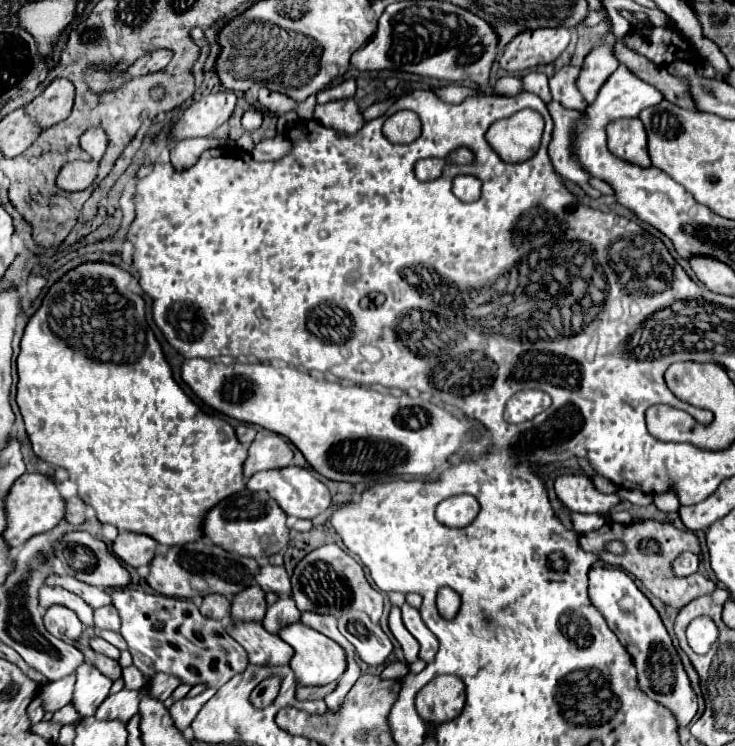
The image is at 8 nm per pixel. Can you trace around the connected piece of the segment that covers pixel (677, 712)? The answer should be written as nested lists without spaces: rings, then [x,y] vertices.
[[[593,566],[589,570],[589,598],[593,606],[605,616],[609,628],[615,632],[617,638],[625,646],[625,650],[631,654],[637,676],[639,676],[639,688],[655,702],[663,704],[673,712],[679,726],[687,726],[695,712],[697,712],[697,696],[689,684],[687,672],[681,664],[681,658],[677,650],[671,644],[671,638],[661,622],[659,612],[653,608],[653,604],[647,600],[643,592],[635,586],[635,582],[619,568],[605,568],[605,566]]]

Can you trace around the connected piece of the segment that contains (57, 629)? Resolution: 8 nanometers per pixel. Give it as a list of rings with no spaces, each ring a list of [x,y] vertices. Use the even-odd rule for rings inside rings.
[[[51,606],[43,616],[45,628],[57,638],[77,640],[83,632],[83,624],[77,614],[65,606]]]

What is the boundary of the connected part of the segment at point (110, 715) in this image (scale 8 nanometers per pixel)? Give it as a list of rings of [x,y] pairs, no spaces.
[[[123,688],[117,694],[109,694],[103,704],[97,708],[95,718],[97,720],[119,720],[119,722],[129,722],[131,716],[137,714],[139,706],[139,692],[137,690],[127,690]]]

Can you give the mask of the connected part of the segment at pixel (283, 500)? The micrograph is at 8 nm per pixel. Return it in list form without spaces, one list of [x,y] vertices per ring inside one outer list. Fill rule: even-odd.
[[[287,466],[287,468],[279,468],[279,470],[257,472],[255,476],[251,476],[247,480],[247,488],[253,492],[257,492],[257,490],[269,492],[269,496],[273,500],[277,500],[277,504],[289,516],[297,516],[297,518],[309,518],[311,520],[331,506],[331,494],[329,494],[327,486],[321,480],[317,480],[311,472],[307,472],[305,468],[299,468],[299,466]]]

